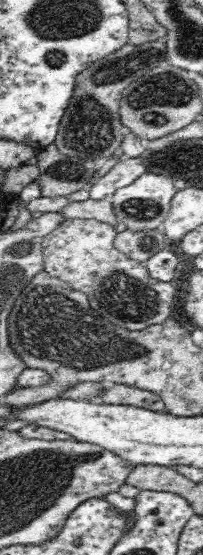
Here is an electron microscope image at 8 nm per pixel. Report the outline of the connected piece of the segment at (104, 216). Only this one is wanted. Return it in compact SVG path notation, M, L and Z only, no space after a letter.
M110 197L102 200L89 198L84 201L69 203L59 213L66 219L95 219L111 226L117 226L119 223Z

